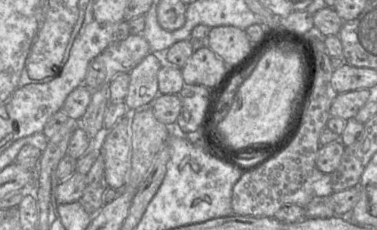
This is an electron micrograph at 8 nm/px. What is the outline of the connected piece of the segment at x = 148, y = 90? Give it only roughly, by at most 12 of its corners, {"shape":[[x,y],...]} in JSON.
{"shape":[[150,52],[129,73],[125,104],[150,107],[163,56]]}

